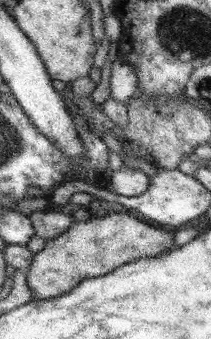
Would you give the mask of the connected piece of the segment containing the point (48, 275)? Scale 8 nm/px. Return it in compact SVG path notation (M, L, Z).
M112 214L104 218L92 218L87 222L76 221L66 232L47 239L45 247L32 257L26 268L26 282L33 300L48 300L70 292L81 280L107 275L112 269L134 260L156 257L160 252L168 251L168 248L172 248L172 232L154 228L154 225L146 224L138 216Z

